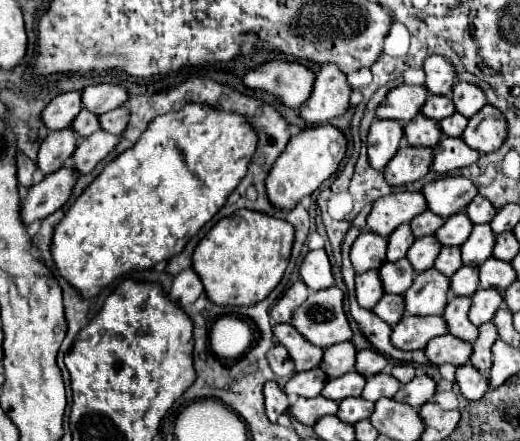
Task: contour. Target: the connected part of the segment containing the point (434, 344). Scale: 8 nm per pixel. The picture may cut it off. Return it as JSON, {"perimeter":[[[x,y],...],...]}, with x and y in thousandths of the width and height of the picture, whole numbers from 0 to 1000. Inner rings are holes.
{"perimeter":[[[852,757],[833,766],[817,785],[817,803],[829,825],[871,825],[871,830],[890,830],[902,821],[910,798],[910,785],[902,776],[887,776],[887,766],[871,766],[867,757]]]}

